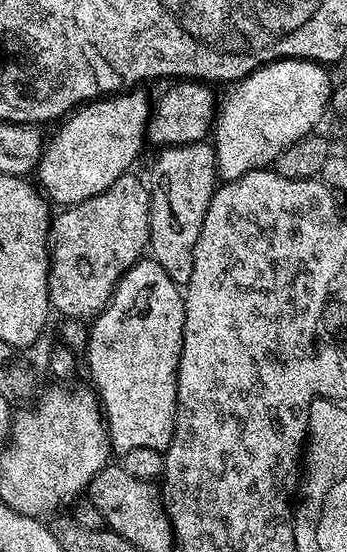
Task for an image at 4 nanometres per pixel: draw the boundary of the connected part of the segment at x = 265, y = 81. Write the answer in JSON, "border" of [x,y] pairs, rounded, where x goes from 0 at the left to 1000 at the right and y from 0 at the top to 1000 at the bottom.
{"border":[[[801,107],[744,121],[669,159],[660,181],[634,188],[608,237],[608,264],[625,275],[625,315],[657,328],[700,321],[715,310],[746,310],[795,297],[804,277],[876,245],[905,243],[914,221],[937,208],[954,187],[954,149],[934,120],[888,107]]]}

